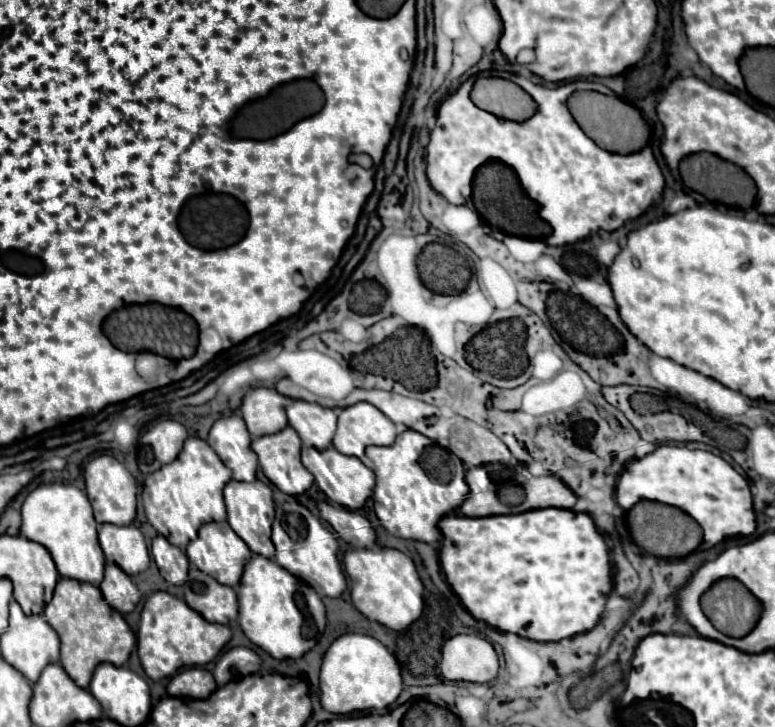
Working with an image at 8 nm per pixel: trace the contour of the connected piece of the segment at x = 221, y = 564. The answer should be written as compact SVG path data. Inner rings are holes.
M210 522L198 530L198 538L206 542L210 552L214 554L214 562L200 566L194 562L198 570L214 576L220 584L236 586L240 582L244 564L250 560L252 552L244 544L244 540L228 526L228 522Z

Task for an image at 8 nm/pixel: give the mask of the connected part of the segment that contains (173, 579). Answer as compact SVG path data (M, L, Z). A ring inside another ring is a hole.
M156 536L152 540L152 556L156 560L156 566L166 582L170 584L184 584L188 576L188 558L182 554L180 548L172 546L164 536Z

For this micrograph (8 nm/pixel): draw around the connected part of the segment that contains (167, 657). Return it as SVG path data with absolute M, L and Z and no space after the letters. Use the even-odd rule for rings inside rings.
M154 592L140 614L138 624L138 656L144 672L152 680L162 680L176 674L184 666L204 666L212 662L232 632L224 624L212 624L194 612L184 600L170 596L168 592Z

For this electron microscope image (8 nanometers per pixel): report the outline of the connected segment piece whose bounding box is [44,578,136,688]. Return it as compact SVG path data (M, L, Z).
M60 578L54 590L54 598L44 610L44 616L48 624L58 632L62 648L60 648L60 662L68 676L80 686L88 688L94 668L100 662L110 662L114 666L126 664L134 644L136 636L122 618L122 614L114 608L110 608L102 596L102 592L88 584L78 582L72 578Z

